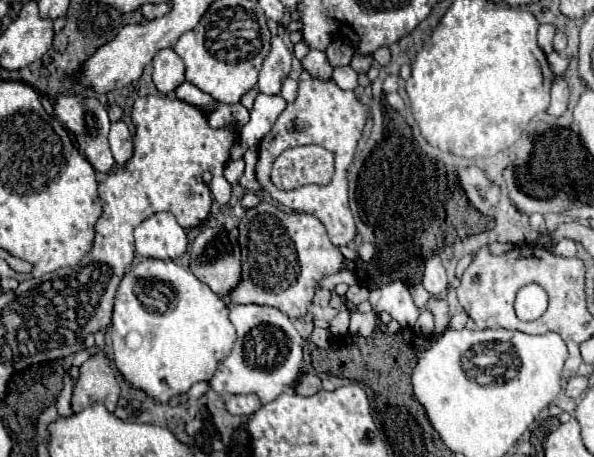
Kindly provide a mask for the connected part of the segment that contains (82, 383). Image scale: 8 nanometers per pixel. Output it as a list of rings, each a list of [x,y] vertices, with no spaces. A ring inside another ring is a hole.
[[[95,354],[83,366],[79,380],[73,388],[71,406],[73,412],[81,412],[97,402],[101,402],[109,412],[115,410],[119,400],[119,384],[115,380],[115,372],[107,360],[107,356]]]

